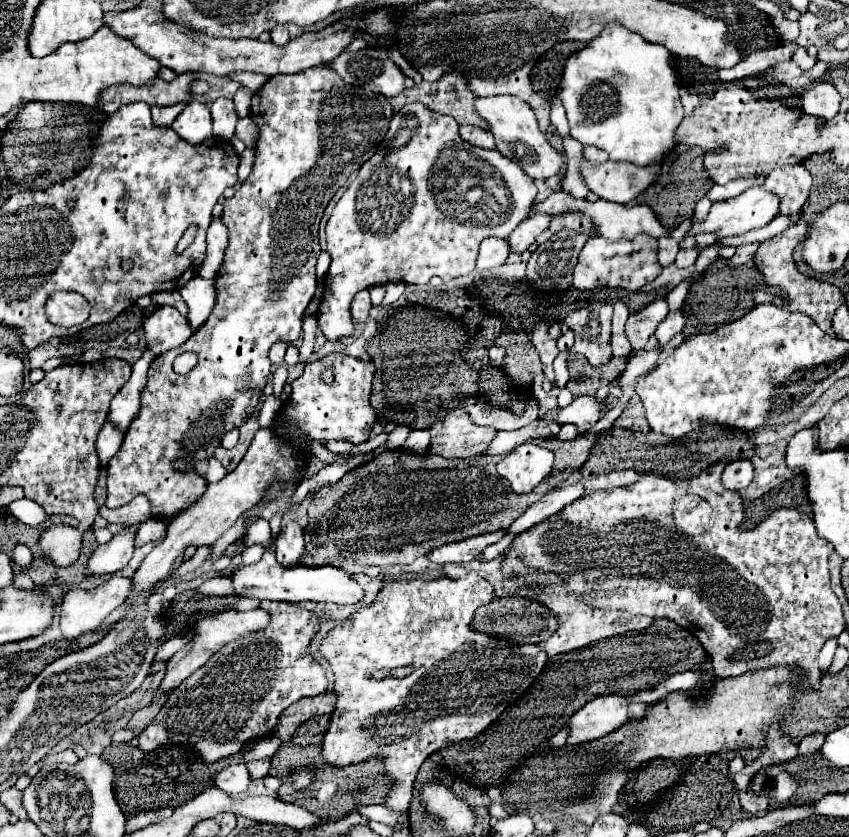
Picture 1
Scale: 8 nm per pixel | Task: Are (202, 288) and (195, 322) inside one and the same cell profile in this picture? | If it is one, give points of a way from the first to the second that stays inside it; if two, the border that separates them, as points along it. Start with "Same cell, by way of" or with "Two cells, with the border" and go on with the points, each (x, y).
Same cell, by way of (197, 305)

